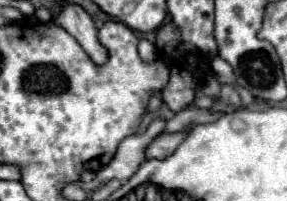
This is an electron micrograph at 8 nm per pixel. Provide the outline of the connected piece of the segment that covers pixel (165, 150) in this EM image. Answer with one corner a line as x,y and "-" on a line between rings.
187,133
159,135
159,137
149,145
149,149
147,149
145,157
147,157
147,159
163,159
163,157
171,155
171,153
177,149
177,145
185,139
185,135
187,135

